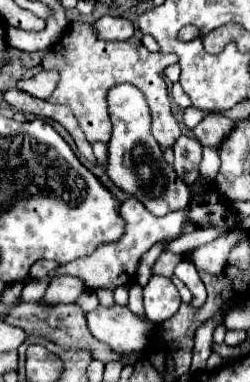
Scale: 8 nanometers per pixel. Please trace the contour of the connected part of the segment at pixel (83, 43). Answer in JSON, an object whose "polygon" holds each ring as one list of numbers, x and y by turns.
{"polygon":[[75,22,71,28,63,34,63,38,51,46,51,50,43,58,43,68,55,68,61,74,59,86,49,96,49,102,55,104,67,104,75,118,79,120,81,130,85,132,87,140,93,142,109,142,111,138,111,120,107,114,107,90,115,84,129,82,143,90,147,96,153,124,151,132,155,140,161,144,161,148,169,148,175,144,175,140,181,136,181,128,177,120,171,114,171,102,167,94,167,84,163,82,163,70,169,64,175,64,175,54,161,54,161,52,149,52,141,40,131,36,123,42,111,42,111,40,99,40,91,30,87,30,87,24]]}

